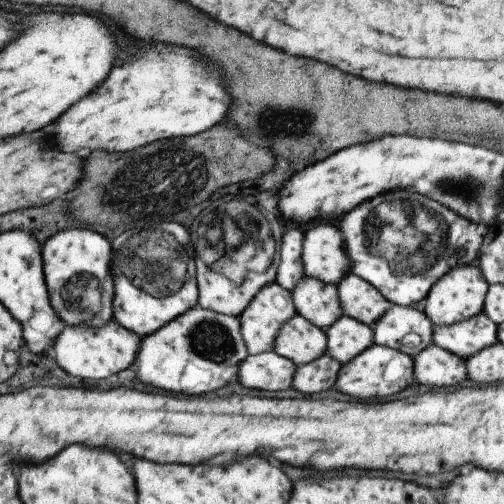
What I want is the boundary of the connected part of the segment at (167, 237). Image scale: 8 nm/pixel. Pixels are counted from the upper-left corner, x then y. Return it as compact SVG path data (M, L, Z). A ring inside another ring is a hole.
M162 222L132 236L120 236L116 250L112 248L113 319L124 328L145 337L199 304L195 248L182 224Z

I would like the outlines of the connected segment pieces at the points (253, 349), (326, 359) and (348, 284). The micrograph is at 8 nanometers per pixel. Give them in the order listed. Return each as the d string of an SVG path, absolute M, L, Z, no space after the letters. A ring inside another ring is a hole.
M276 282L261 288L260 292L248 303L248 306L238 317L241 324L241 335L247 344L249 354L257 355L273 351L276 337L279 335L283 324L296 314L297 310L291 291L282 288Z
M328 354L299 365L293 378L294 388L298 388L302 394L318 394L330 390L335 386L341 366Z
M352 273L337 284L337 289L343 314L371 327L394 306L372 284Z

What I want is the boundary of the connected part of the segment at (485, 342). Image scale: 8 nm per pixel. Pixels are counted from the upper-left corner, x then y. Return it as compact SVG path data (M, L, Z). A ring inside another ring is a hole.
M483 312L453 325L435 326L433 334L433 344L464 359L498 342L498 325Z

